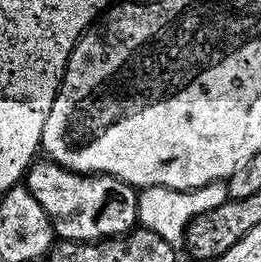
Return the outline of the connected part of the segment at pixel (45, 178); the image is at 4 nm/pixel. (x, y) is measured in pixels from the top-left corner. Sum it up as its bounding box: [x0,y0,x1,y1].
[23,158,138,242]

